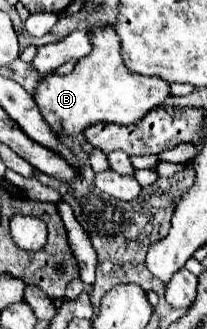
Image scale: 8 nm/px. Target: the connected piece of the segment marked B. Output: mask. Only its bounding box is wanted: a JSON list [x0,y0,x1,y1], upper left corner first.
[33,24,169,136]

